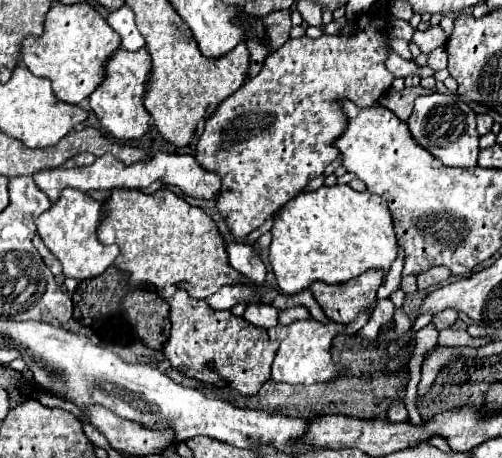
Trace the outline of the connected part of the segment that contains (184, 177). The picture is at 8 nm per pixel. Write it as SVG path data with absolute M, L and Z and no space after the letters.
M110 153L98 157L92 165L88 167L74 167L74 169L66 169L66 167L56 167L56 169L44 169L32 175L34 183L38 185L40 191L44 191L48 195L48 199L54 203L62 189L72 187L78 191L90 191L90 189L114 189L114 187L124 187L124 189L146 189L150 183L154 183L156 179L160 179L164 185L176 185L180 187L186 195L192 197L202 197L202 199L214 199L214 195L220 189L220 177L202 169L194 155L184 153L184 155L170 155L170 153L152 153L148 159L132 163L132 165L124 165L120 163L120 159L112 157Z

